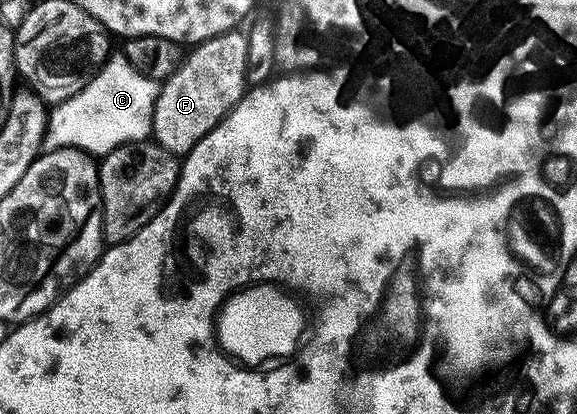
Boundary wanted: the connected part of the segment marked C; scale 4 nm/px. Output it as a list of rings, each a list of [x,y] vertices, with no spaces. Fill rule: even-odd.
[[[112,55],[82,90],[50,109],[44,145],[48,149],[79,148],[102,158],[122,144],[146,141],[153,132],[151,115],[158,96],[156,81],[139,72],[125,55]]]

